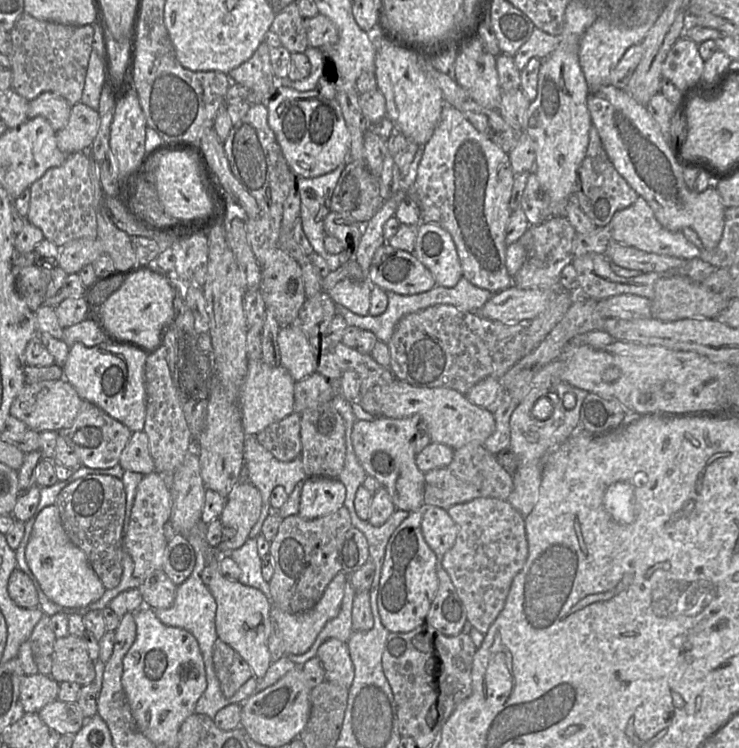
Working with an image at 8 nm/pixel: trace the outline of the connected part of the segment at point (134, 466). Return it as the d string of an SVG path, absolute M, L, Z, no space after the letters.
M134 431L121 452L119 465L128 471L143 475L155 472L155 463L150 453L149 439L143 431Z

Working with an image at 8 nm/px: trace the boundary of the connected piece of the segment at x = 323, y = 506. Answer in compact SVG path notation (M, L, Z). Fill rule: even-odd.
M308 477L300 494L300 517L313 520L337 511L344 505L346 487L338 478Z

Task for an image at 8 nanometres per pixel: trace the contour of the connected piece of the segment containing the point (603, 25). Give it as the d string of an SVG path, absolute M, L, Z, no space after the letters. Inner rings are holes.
M597 18L590 26L579 42L579 64L585 76L588 88L588 96L598 91L602 86L608 85L611 71L616 67L624 53L632 46L643 41L647 32L655 23L655 20L647 20L634 27L618 26L604 18Z

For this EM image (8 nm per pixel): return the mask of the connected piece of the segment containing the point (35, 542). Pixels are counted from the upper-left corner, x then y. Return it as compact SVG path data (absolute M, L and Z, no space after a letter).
M56 505L37 513L25 557L45 595L60 606L83 607L99 600L106 591L85 553L67 536Z

